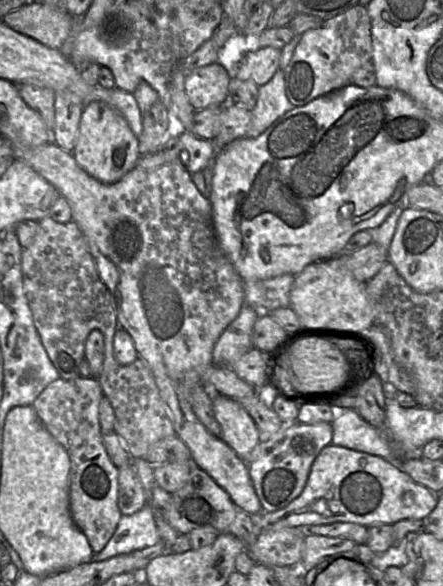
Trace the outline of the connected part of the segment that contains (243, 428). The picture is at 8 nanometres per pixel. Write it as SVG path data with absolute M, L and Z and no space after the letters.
M216 394L212 405L220 425L221 439L239 458L249 461L249 455L260 443L254 420L237 401L224 395Z

